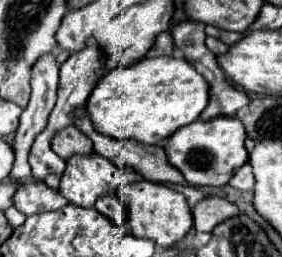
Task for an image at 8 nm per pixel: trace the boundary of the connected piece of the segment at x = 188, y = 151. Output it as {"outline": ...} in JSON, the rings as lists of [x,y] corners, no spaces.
{"outline":[[[216,117],[212,121],[198,119],[174,131],[168,137],[164,151],[168,155],[168,161],[176,165],[176,169],[184,175],[184,179],[190,185],[222,187],[230,181],[234,171],[238,171],[248,161],[244,141],[246,141],[244,125],[236,117]]]}

